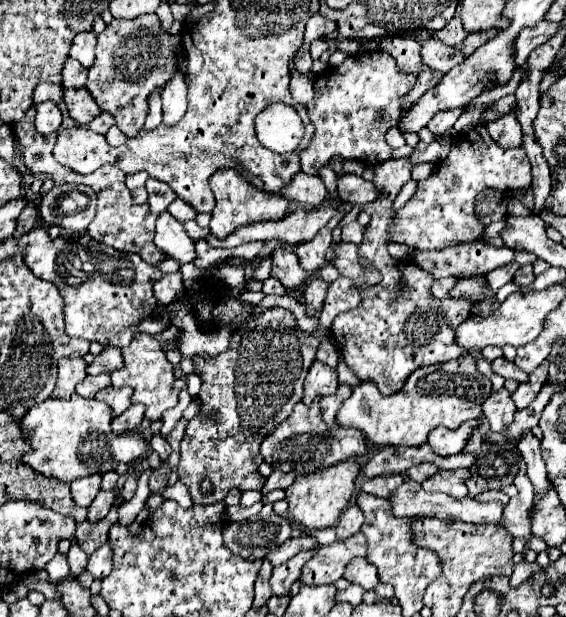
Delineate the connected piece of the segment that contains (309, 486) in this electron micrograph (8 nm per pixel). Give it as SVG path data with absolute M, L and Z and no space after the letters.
M354 460L334 464L332 468L324 468L312 474L296 476L294 484L286 490L288 500L288 518L298 524L302 530L320 530L328 526L336 526L342 510L348 506L352 492L356 490L356 478L360 474L360 464Z

